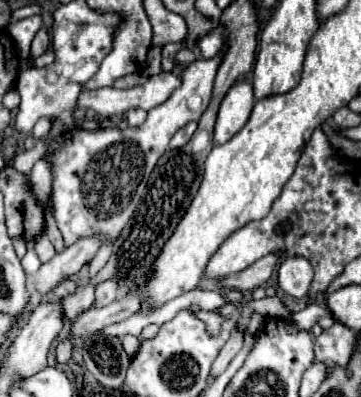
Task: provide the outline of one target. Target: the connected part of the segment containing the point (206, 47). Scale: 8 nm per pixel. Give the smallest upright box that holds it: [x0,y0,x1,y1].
[198,26,224,59]

